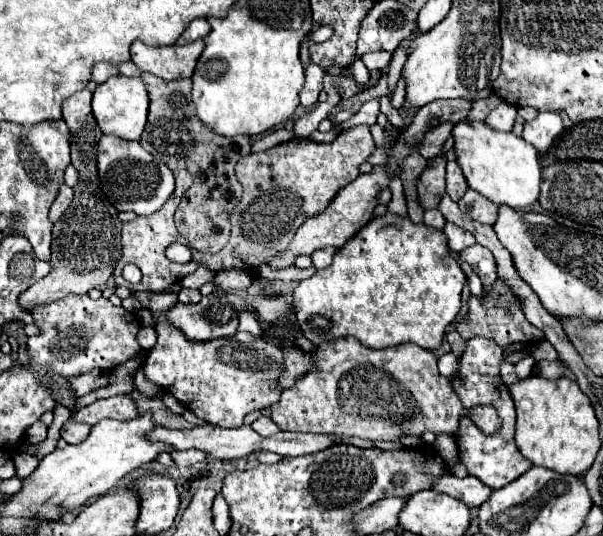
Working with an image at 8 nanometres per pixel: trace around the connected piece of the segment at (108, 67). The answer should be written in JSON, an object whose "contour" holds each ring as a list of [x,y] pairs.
{"contour":[[[101,61],[101,63],[95,63],[95,65],[93,65],[91,79],[93,79],[97,85],[101,85],[101,83],[105,83],[109,77],[113,77],[113,75],[117,75],[117,73],[119,73],[119,71],[117,71],[115,65]]]}

